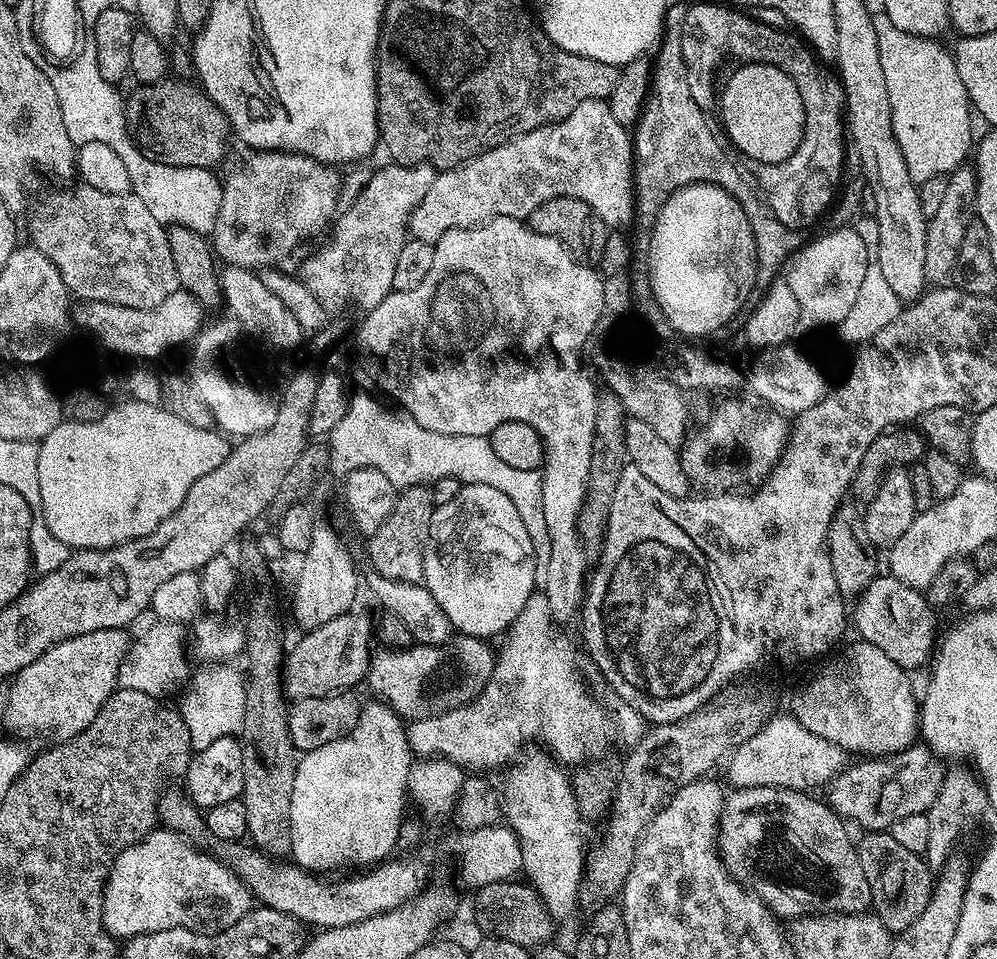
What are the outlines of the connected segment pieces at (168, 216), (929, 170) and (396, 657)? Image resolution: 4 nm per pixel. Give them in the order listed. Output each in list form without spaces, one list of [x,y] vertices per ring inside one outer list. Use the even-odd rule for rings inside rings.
[[[151,162],[148,168],[135,169],[132,193],[144,201],[148,211],[162,225],[186,226],[195,233],[213,235],[223,198],[223,181],[213,169],[192,166],[170,166]]]
[[[883,14],[873,15],[872,21],[878,34],[878,58],[882,62],[882,74],[886,77],[886,94],[890,94],[892,133],[906,162],[906,170],[910,172],[910,178],[920,186],[935,176],[947,177],[969,159],[974,148],[974,109],[968,102],[962,78],[958,78],[953,53],[938,44],[940,42],[937,39],[915,36],[894,26],[894,22],[890,22],[890,18]]]
[[[460,634],[444,644],[413,644],[402,649],[379,647],[373,651],[368,664],[366,685],[378,695],[375,697],[381,698],[389,707],[395,709],[401,719],[411,722],[441,716],[451,709],[464,707],[485,688],[493,674],[496,657],[495,651],[492,652],[487,644],[489,643],[481,637]]]

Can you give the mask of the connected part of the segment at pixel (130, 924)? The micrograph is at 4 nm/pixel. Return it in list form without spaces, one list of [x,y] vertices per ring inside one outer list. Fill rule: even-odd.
[[[163,826],[157,827],[149,836],[143,836],[134,846],[115,853],[113,860],[116,861],[111,861],[108,879],[104,881],[104,929],[111,936],[127,938],[175,928],[211,934],[234,926],[234,922],[248,912],[250,893],[227,864],[212,856]]]

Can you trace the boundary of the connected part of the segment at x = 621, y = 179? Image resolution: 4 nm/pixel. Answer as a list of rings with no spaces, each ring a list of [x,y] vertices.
[[[587,100],[566,118],[553,124],[543,124],[540,128],[516,136],[512,140],[486,150],[480,156],[472,156],[464,164],[437,171],[430,191],[414,206],[410,214],[408,230],[413,240],[435,244],[455,228],[470,228],[494,216],[509,216],[515,220],[524,220],[542,202],[559,196],[578,198],[602,218],[602,222],[613,229],[620,230],[624,223],[634,216],[634,140],[629,129],[619,124],[611,114],[608,100]]]

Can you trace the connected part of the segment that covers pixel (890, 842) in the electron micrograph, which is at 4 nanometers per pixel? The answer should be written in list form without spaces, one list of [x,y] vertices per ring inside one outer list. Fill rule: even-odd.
[[[865,831],[861,836],[864,837],[859,838],[856,850],[870,884],[871,911],[888,932],[895,934],[906,930],[906,926],[910,926],[910,922],[914,922],[914,918],[926,910],[926,902],[930,902],[934,873],[921,853],[906,850],[906,846],[892,837],[891,831]]]

